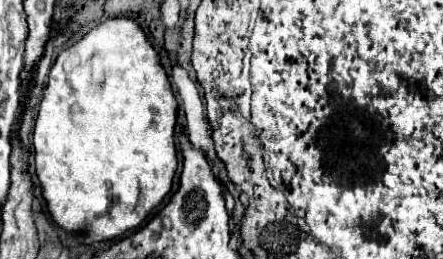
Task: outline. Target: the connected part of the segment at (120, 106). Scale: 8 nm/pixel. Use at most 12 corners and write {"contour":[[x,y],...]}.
{"contour":[[132,18],[62,50],[34,124],[86,242],[170,192],[176,110]]}

